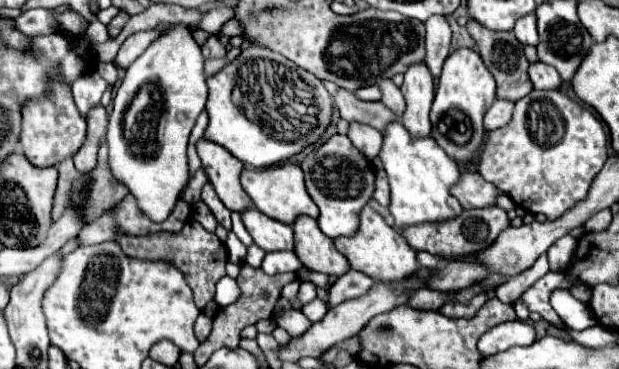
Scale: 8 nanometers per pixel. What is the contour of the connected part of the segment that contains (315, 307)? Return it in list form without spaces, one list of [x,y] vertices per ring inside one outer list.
[[[315,298],[311,304],[305,304],[305,306],[301,308],[301,312],[303,312],[311,322],[319,322],[319,320],[327,314],[327,306],[325,306],[323,300]]]

